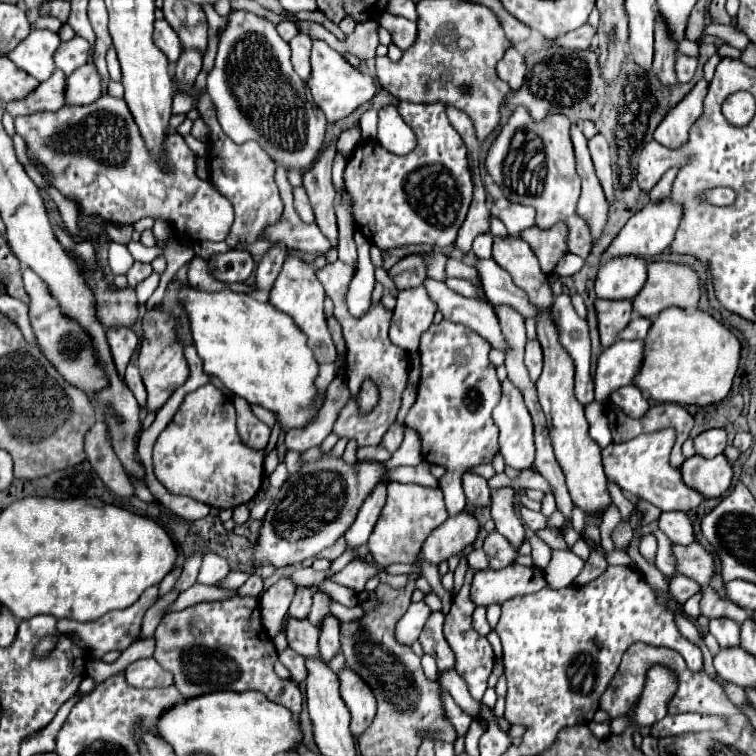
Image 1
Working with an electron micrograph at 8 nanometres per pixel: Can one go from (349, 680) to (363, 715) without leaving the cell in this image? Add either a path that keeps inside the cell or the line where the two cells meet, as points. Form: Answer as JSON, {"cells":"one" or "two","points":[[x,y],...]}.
{"cells":"one","points":[[353,698]]}

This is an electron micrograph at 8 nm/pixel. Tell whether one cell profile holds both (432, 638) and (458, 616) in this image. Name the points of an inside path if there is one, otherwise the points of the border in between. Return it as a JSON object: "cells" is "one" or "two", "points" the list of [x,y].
{"cells":"two","points":[[445,614],[443,633],[445,641],[448,642],[448,646],[450,646],[452,652],[454,653],[456,659],[455,669]]}

